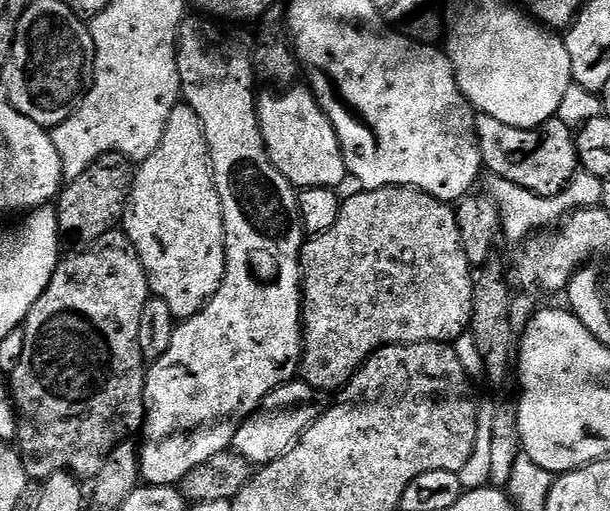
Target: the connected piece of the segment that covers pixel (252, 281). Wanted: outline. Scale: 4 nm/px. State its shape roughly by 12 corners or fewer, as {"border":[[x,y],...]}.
{"border":[[177,32],[225,275],[148,367],[141,480],[230,449],[303,349],[298,191],[271,164],[255,42]]}

